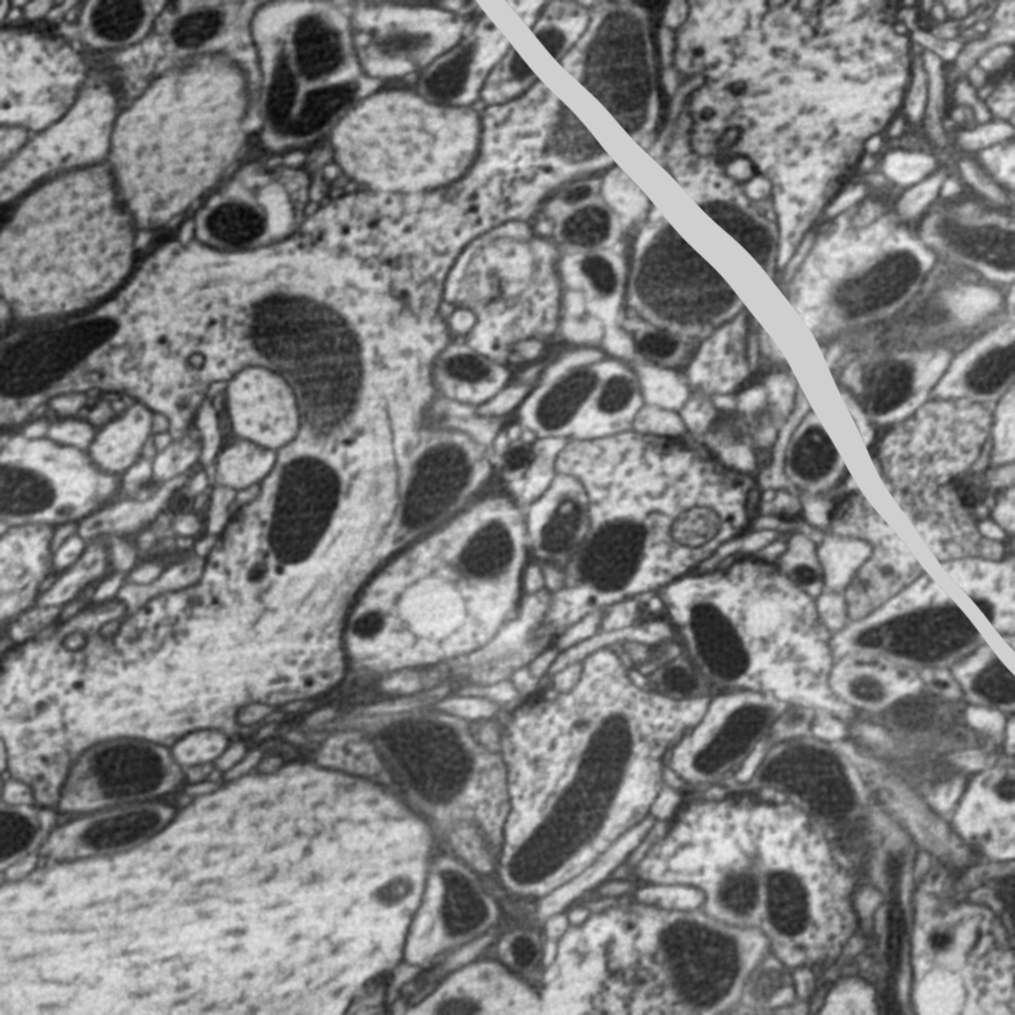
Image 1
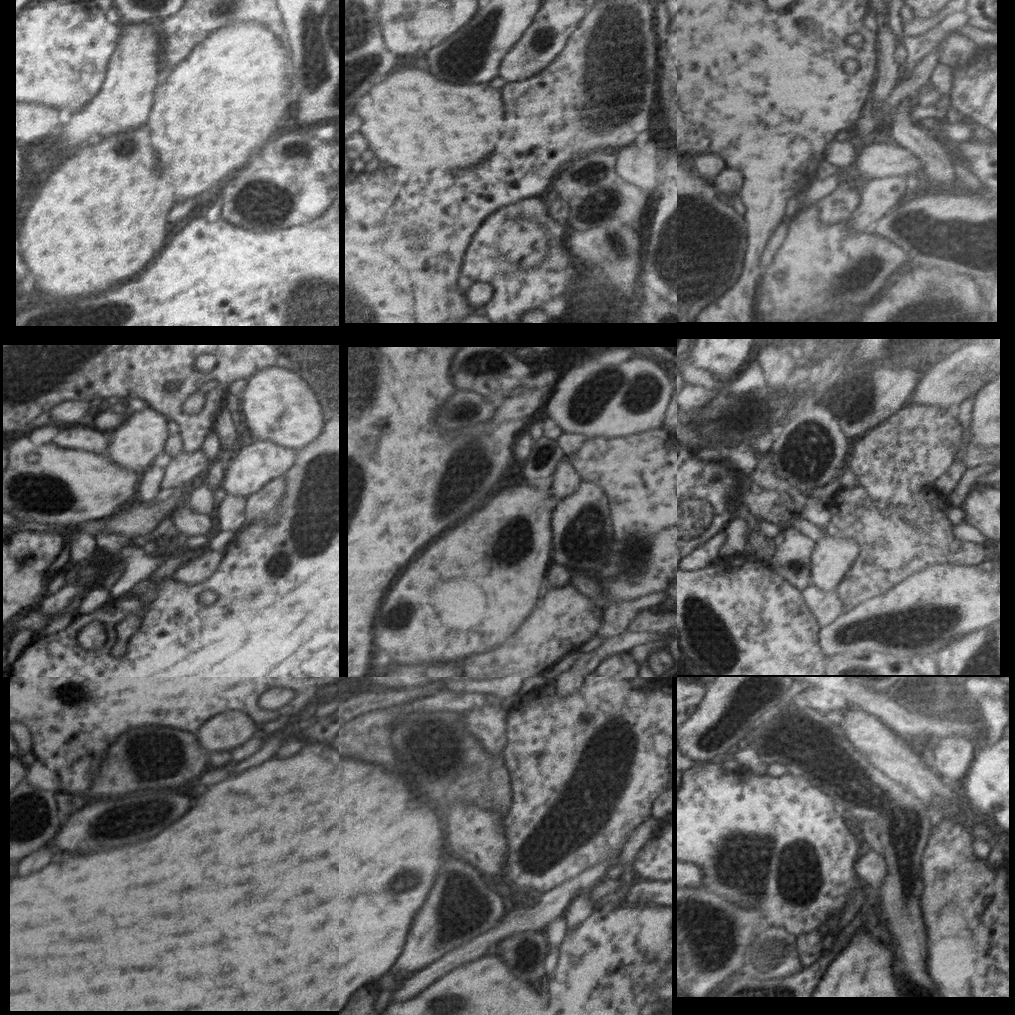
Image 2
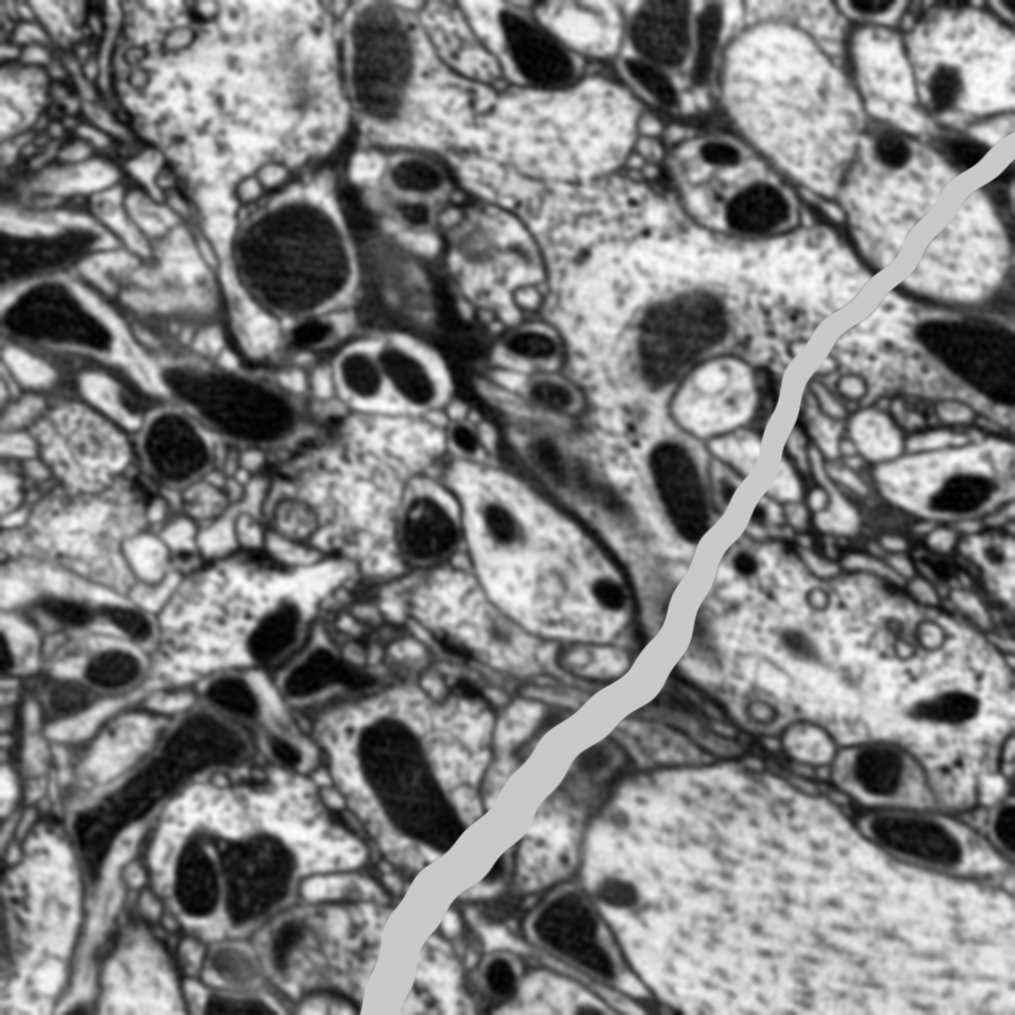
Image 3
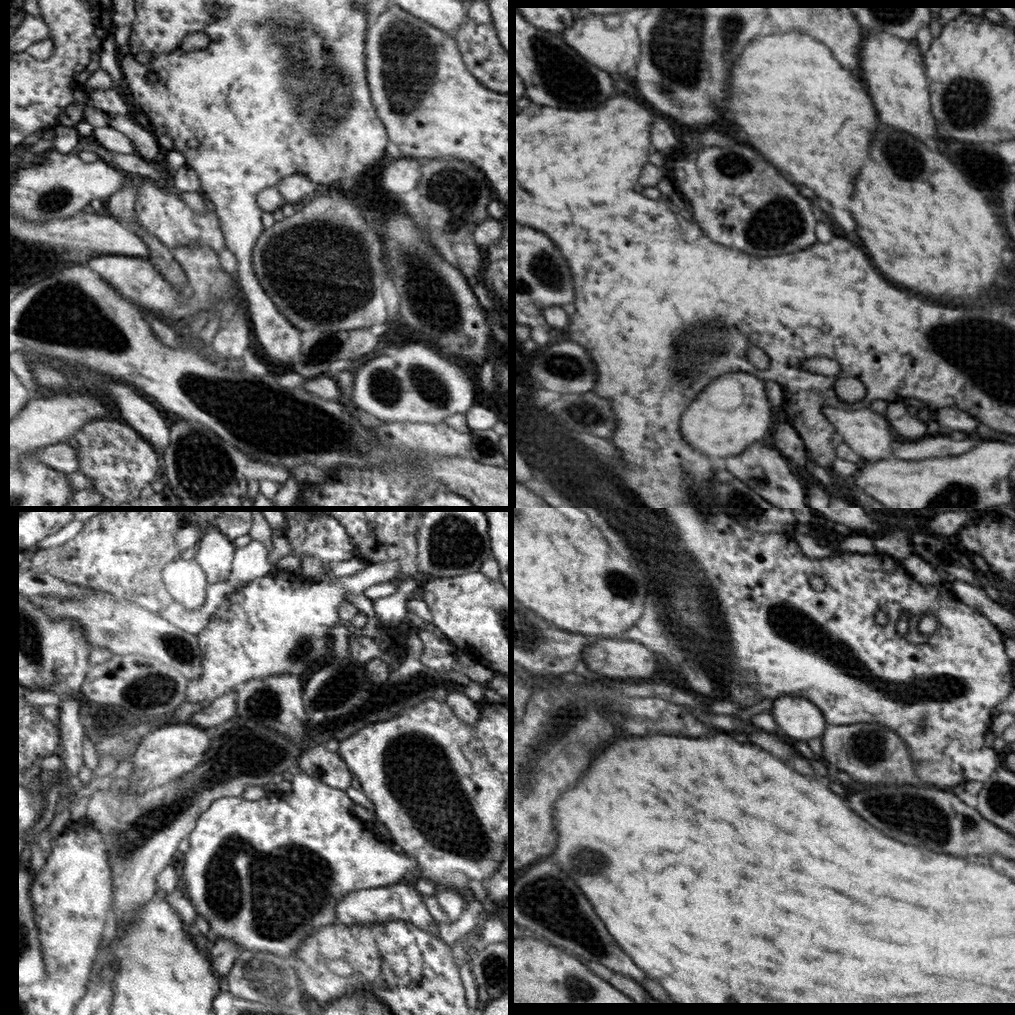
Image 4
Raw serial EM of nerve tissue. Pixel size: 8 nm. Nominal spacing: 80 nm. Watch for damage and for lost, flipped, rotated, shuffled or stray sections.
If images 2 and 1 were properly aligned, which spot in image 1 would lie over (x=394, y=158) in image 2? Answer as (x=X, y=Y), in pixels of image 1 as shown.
(x=376, y=182)

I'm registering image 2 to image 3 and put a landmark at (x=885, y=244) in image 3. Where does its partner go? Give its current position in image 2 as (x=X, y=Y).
(x=135, y=238)

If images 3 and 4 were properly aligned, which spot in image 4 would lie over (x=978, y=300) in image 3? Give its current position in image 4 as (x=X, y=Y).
(x=978, y=302)

